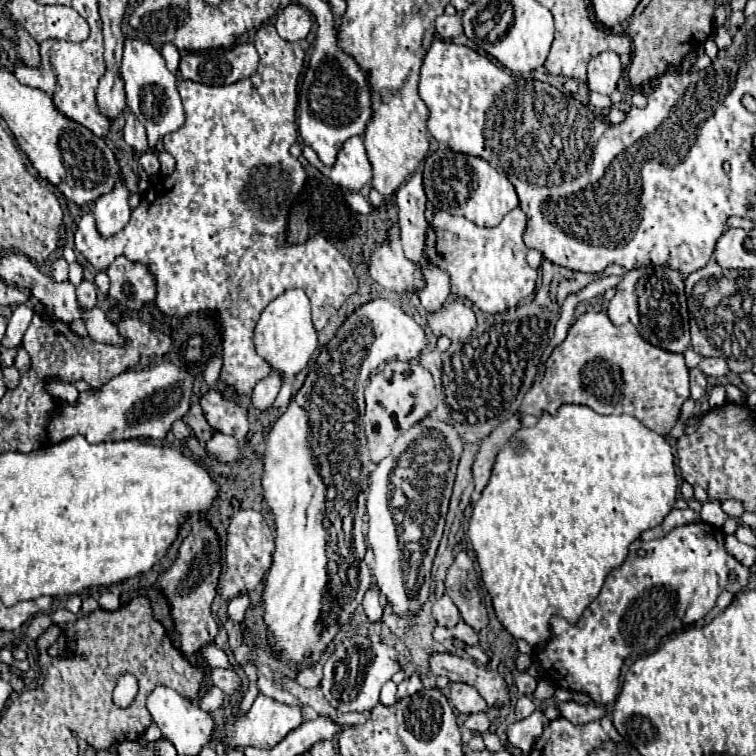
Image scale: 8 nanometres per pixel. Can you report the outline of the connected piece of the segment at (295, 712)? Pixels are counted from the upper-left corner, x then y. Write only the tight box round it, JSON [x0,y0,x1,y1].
[215,695,303,749]

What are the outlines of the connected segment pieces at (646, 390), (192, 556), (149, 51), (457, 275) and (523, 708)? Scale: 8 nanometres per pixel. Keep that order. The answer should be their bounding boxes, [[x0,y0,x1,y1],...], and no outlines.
[[519,311,689,435],[157,519,221,651],[119,39,185,151],[427,203,537,313],[515,697,535,721]]

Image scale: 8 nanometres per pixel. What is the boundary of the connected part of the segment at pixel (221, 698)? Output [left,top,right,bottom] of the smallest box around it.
[199,685,225,713]

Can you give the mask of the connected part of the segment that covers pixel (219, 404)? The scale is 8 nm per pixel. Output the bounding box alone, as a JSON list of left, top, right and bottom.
[203,391,249,439]

